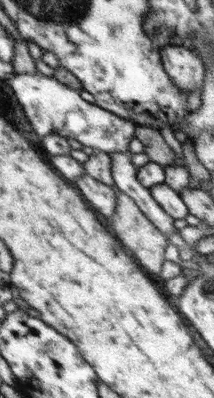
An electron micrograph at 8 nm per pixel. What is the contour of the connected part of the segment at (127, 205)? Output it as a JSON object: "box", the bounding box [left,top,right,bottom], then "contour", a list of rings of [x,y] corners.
{"box":[110,185,169,276],"contour":[[[116,185],[113,186],[116,193],[116,210],[114,216],[110,219],[112,222],[112,232],[116,232],[116,238],[122,242],[126,250],[131,256],[134,256],[138,260],[144,271],[153,276],[158,276],[162,264],[166,260],[164,250],[169,244],[167,237],[162,234],[150,220],[146,218],[144,213],[140,211],[140,208],[135,202],[127,195],[124,194]]]}

